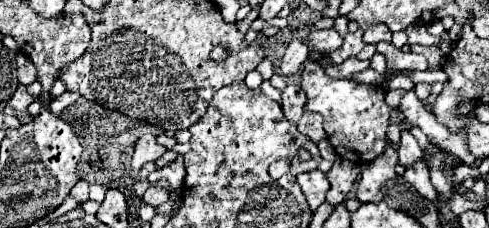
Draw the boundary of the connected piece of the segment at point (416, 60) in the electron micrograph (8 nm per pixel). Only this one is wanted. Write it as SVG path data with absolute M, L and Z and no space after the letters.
M379 42L376 44L377 52L384 54L387 59L387 68L394 70L428 70L428 62L422 54L402 52L392 44Z

